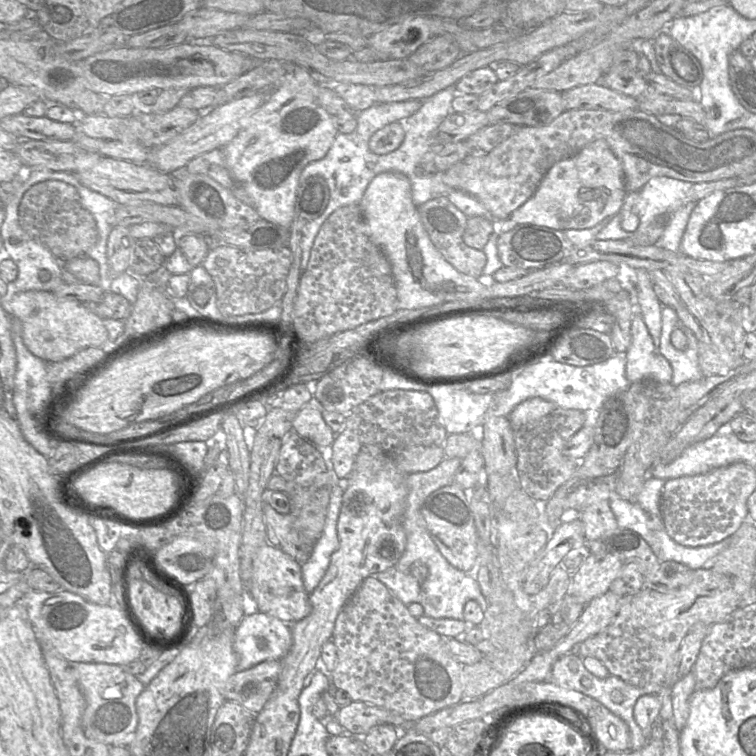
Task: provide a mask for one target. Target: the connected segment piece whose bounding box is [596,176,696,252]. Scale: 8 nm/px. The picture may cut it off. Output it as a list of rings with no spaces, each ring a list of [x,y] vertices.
[[[665,176],[651,178],[639,191],[637,215],[639,225],[635,231],[625,231],[621,227],[620,211],[596,235],[597,240],[634,239],[633,244],[656,244],[672,252],[680,252],[680,244],[689,217],[696,203],[691,200],[691,188],[694,183],[684,182]]]

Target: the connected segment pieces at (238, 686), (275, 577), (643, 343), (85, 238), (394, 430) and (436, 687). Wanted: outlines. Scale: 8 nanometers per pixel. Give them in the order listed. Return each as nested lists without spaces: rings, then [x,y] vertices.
[[[268,660],[244,671],[236,671],[224,684],[223,696],[226,701],[235,701],[256,715],[274,693],[280,672],[280,660]]]
[[[263,545],[253,562],[252,578],[249,582],[251,605],[258,611],[294,624],[311,612],[310,594],[305,590],[301,563],[273,545]]]
[[[640,312],[631,319],[631,344],[625,353],[625,374],[630,383],[642,379],[671,383],[672,367],[655,348]]]
[[[47,180],[30,187],[19,204],[18,220],[27,234],[49,249],[60,262],[85,255],[98,241],[92,214],[81,205],[76,188],[62,181]]]
[[[413,390],[379,392],[346,414],[342,431],[336,434],[332,443],[332,468],[339,479],[347,478],[358,453],[365,447],[376,446],[392,456],[403,474],[427,472],[444,459],[446,436],[447,432],[441,424],[435,403],[428,393]]]
[[[369,576],[363,580],[336,618],[331,640],[336,646],[337,664],[335,669],[329,673],[331,683],[335,688],[347,692],[354,702],[372,704],[397,713],[407,721],[418,721],[424,716],[455,705],[464,699],[461,685],[461,669],[465,664],[459,663],[449,654],[446,649],[445,639],[438,633],[420,624],[418,619],[409,613],[407,605],[402,603],[386,585],[377,578]]]

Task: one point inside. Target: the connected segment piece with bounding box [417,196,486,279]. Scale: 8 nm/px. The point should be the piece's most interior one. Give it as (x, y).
(445, 224)

